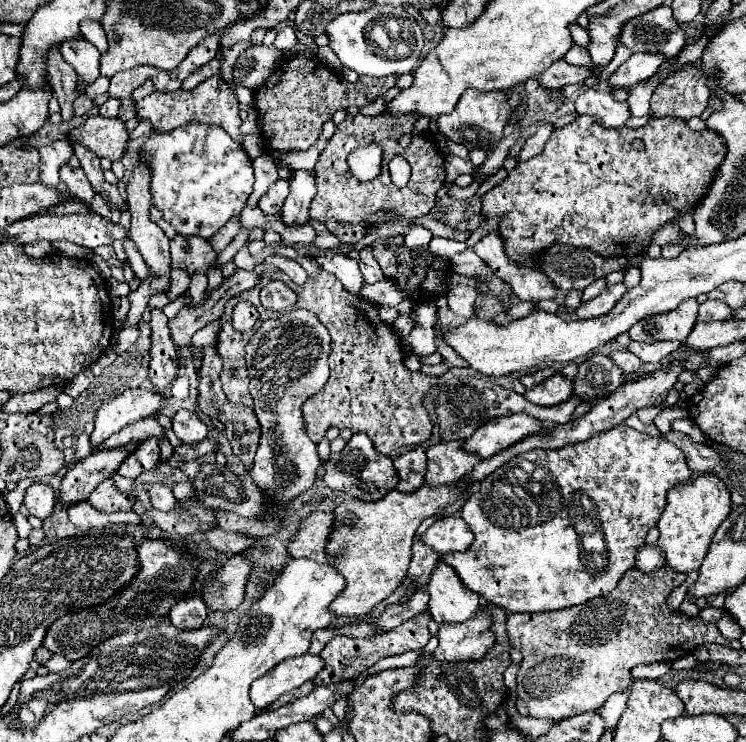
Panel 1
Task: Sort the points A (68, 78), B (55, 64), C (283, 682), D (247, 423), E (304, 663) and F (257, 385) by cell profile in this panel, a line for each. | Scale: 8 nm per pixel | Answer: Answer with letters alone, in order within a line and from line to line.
A B
C E
D
F

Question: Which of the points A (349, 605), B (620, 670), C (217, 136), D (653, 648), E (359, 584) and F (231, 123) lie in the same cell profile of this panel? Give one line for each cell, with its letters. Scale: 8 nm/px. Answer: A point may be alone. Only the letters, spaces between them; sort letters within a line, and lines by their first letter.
A E
B D
C
F

